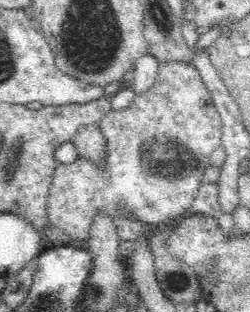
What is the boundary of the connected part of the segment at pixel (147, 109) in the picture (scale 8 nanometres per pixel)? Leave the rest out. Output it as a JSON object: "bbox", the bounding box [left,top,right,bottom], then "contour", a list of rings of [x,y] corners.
{"bbox":[46,62,222,241],"contour":[[[160,62],[158,67],[158,74],[154,82],[154,86],[146,92],[142,92],[140,96],[136,94],[133,101],[127,108],[120,111],[112,111],[106,113],[102,120],[99,122],[99,129],[102,136],[105,138],[105,150],[106,150],[106,162],[99,166],[94,162],[78,160],[72,162],[72,164],[60,164],[56,168],[54,174],[54,182],[50,186],[50,196],[46,202],[46,212],[50,217],[50,224],[53,227],[57,227],[64,233],[63,240],[75,241],[75,240],[88,240],[90,237],[91,227],[93,226],[94,220],[97,218],[99,212],[104,212],[104,215],[112,217],[115,220],[117,217],[121,217],[123,214],[119,210],[127,210],[130,215],[134,215],[132,221],[138,223],[144,223],[144,226],[158,226],[161,227],[165,224],[170,223],[172,220],[180,216],[191,214],[191,208],[194,200],[197,197],[199,187],[204,184],[205,171],[211,167],[212,154],[215,148],[221,145],[222,136],[222,122],[221,118],[212,104],[212,98],[210,98],[210,92],[206,86],[204,86],[200,71],[194,66],[192,62]]]}

